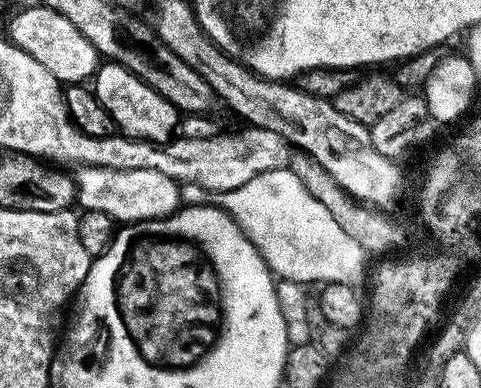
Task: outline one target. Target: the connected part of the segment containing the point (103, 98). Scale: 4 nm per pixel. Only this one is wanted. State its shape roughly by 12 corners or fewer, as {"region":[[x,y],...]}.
{"region":[[116,64],[94,93],[129,139],[164,144],[180,117],[158,90]]}

